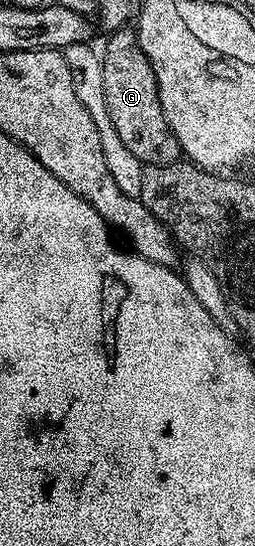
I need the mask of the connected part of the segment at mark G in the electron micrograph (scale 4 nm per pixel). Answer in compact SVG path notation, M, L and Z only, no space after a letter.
M136 30L114 31L106 39L109 40L101 55L104 96L111 123L120 140L144 165L162 167L178 162L182 158L181 146L163 117L157 78L151 61L139 45Z

